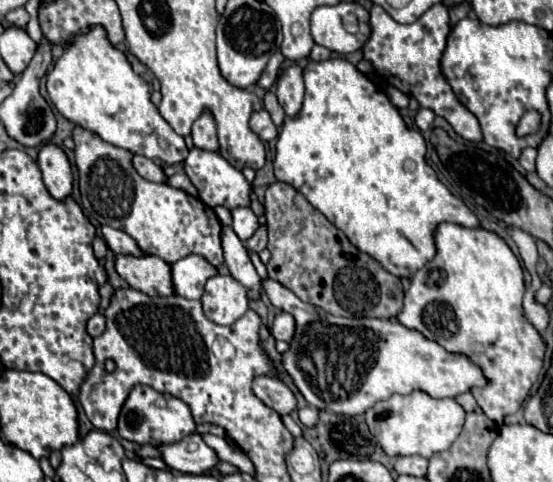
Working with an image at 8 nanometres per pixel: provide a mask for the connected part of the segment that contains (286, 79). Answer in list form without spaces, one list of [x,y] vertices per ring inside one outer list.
[[[292,65],[284,71],[284,75],[278,81],[276,95],[278,95],[280,105],[284,107],[284,113],[288,117],[296,117],[300,107],[302,107],[302,99],[304,99],[302,69],[298,65]]]

